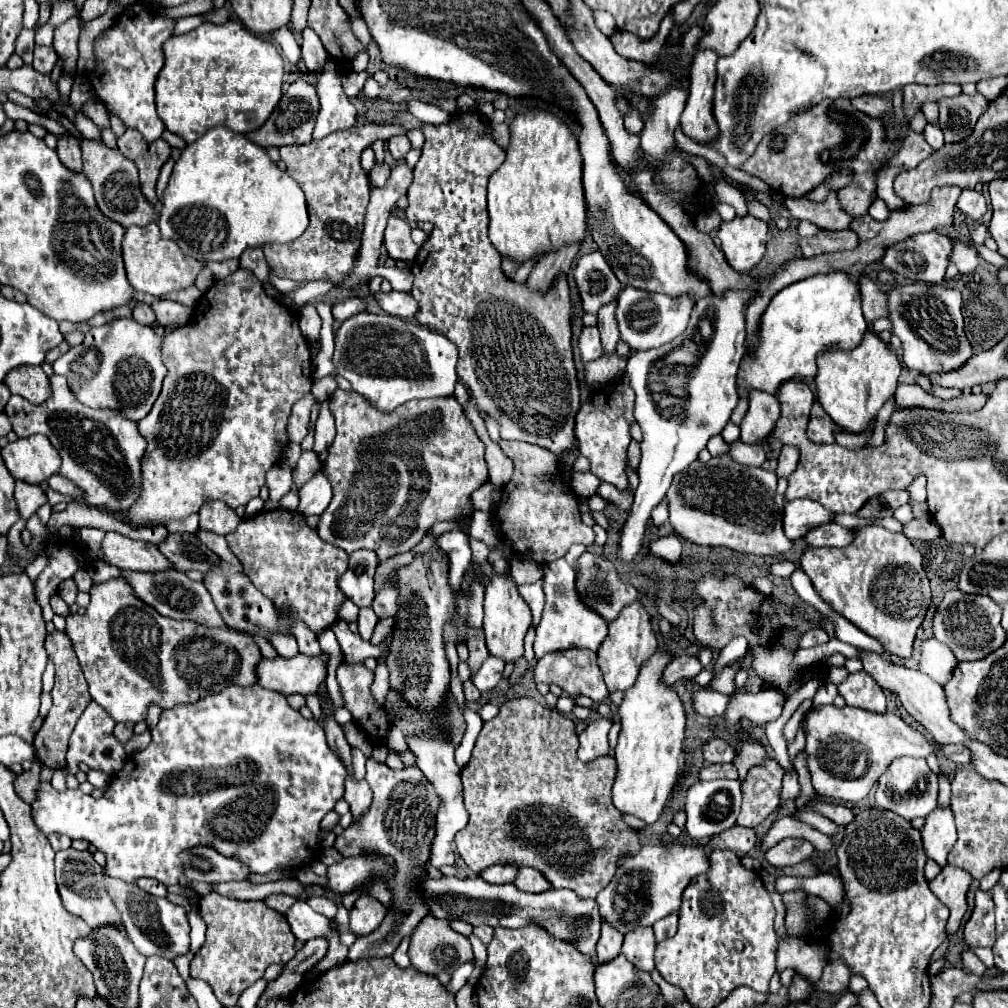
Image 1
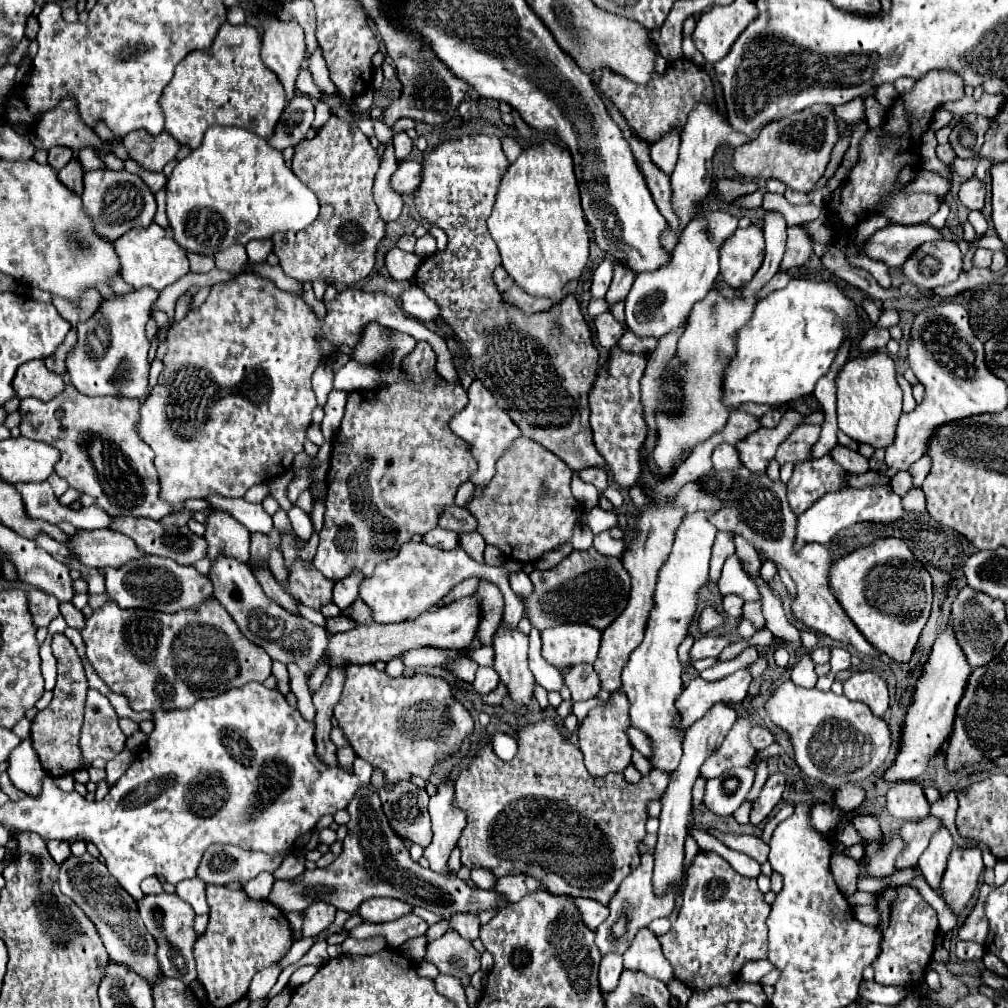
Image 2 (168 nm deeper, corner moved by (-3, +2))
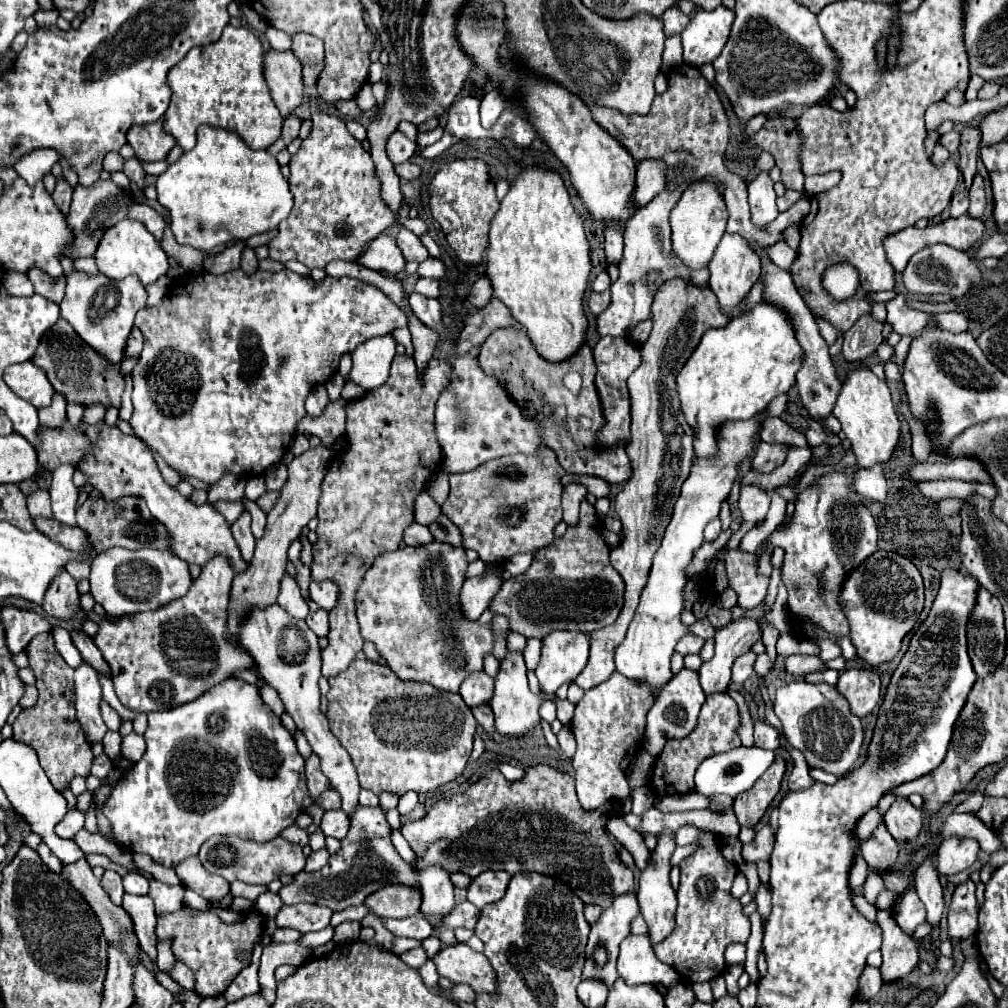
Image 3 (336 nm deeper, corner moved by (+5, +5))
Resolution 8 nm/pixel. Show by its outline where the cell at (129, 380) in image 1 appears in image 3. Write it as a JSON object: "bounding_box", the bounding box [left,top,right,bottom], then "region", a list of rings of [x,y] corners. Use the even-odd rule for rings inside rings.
{"bounding_box":[59,271,147,365],"region":[[[73,271],[71,275],[67,275],[67,295],[59,307],[61,317],[69,321],[69,325],[87,345],[91,345],[101,357],[105,357],[107,365],[121,365],[121,361],[125,359],[127,337],[135,323],[135,313],[143,309],[145,299],[147,293],[135,275],[113,281],[105,275],[87,275]]]}

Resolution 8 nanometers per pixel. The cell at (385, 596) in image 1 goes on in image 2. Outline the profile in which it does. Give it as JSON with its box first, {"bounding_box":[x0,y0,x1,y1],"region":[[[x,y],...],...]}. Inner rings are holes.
{"bounding_box":[359,542,483,622],"region":[[[407,542],[397,556],[377,564],[373,576],[361,582],[359,598],[371,608],[375,622],[405,622],[441,602],[459,582],[477,576],[481,568],[483,564],[471,560],[461,546],[445,552],[421,542]]]}

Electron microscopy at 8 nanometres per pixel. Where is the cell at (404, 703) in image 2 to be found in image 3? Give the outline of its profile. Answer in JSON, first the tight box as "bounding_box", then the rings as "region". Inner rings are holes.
{"bounding_box":[329,659,477,795],"region":[[[357,659],[343,673],[331,677],[329,685],[329,727],[339,743],[349,751],[363,789],[377,795],[381,791],[395,791],[403,795],[411,789],[417,793],[427,793],[463,773],[473,749],[477,721],[459,693],[435,689],[431,683],[403,681],[387,665]]]}

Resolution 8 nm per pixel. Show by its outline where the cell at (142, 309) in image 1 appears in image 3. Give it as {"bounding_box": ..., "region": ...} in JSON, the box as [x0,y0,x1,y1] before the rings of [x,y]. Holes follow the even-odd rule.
{"bounding_box":[125,327,143,357],"region":[[[133,327],[129,339],[127,339],[127,347],[125,347],[125,355],[131,357],[131,355],[139,355],[143,349],[143,335],[137,327]]]}

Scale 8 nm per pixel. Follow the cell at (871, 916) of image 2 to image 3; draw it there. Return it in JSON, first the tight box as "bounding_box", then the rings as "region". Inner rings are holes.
{"bounding_box":[877,911,919,982],"region":[[[877,911],[877,925],[883,931],[881,953],[883,982],[893,981],[909,974],[918,965],[919,949],[911,937],[905,933],[891,917],[889,911]]]}

